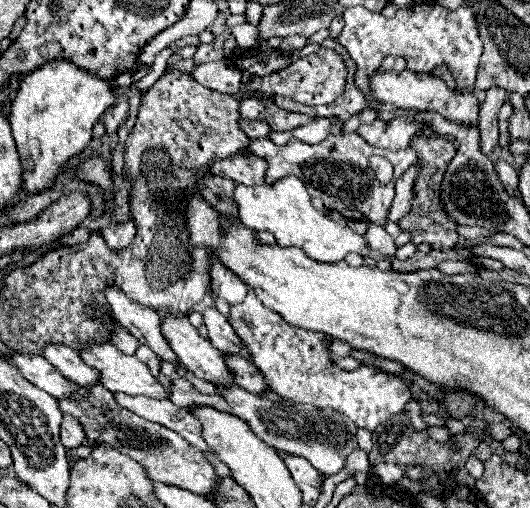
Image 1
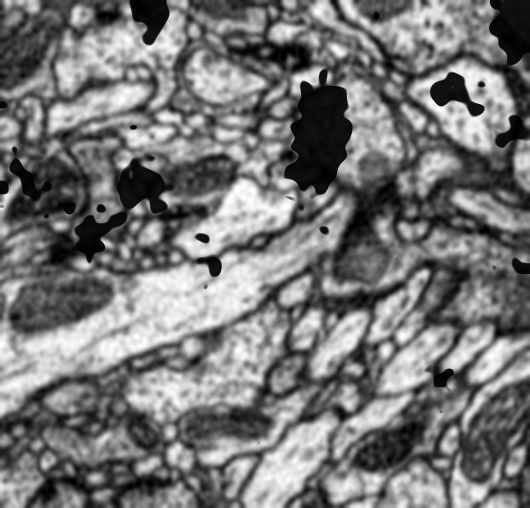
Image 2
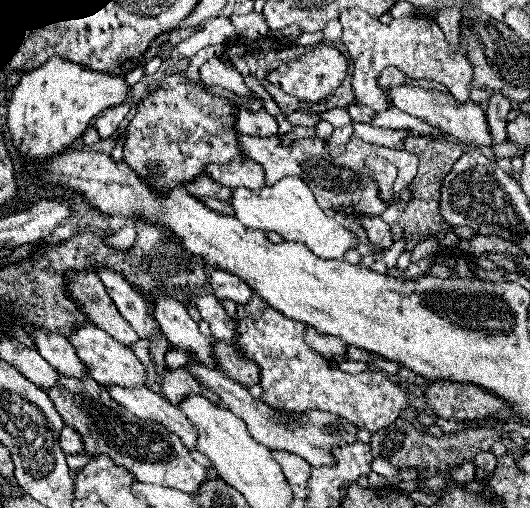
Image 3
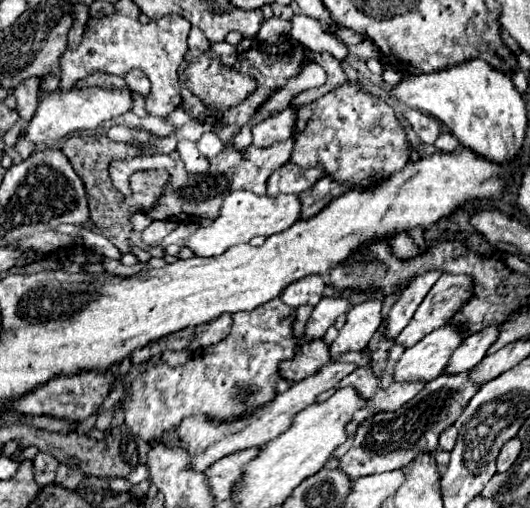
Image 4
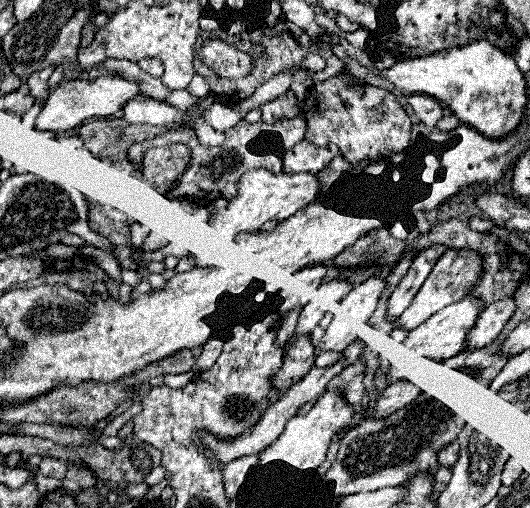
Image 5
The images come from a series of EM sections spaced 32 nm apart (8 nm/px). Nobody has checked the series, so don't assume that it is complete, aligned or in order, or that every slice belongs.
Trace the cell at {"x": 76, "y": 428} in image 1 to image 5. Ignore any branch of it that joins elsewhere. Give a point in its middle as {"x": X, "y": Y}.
{"x": 450, "y": 454}

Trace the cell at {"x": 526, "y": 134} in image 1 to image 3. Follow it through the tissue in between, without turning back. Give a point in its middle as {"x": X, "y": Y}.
{"x": 524, "y": 130}

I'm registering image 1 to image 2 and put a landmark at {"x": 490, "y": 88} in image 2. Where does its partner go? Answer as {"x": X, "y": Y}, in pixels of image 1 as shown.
{"x": 34, "y": 92}

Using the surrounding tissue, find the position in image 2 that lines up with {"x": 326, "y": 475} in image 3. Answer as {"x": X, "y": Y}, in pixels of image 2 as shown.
{"x": 211, "y": 472}

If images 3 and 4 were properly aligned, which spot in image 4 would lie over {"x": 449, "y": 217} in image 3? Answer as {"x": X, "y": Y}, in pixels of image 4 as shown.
{"x": 74, "y": 216}

